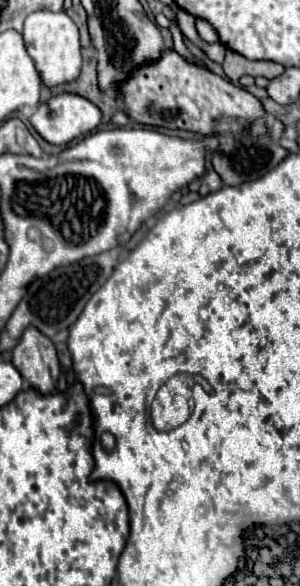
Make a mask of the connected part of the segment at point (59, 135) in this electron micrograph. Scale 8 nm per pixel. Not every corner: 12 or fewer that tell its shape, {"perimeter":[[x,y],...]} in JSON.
{"perimeter":[[60,94],[38,104],[34,130],[62,146],[92,132],[102,112],[86,98]]}

